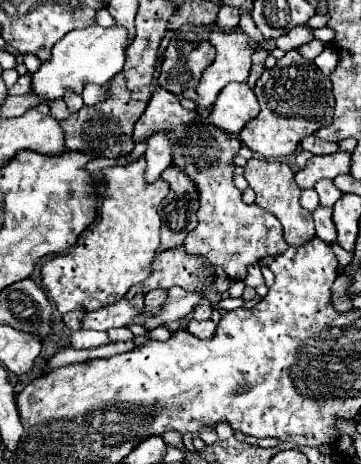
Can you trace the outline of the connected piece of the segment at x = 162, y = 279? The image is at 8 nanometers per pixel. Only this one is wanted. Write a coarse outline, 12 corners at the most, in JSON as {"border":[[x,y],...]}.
{"border":[[185,247],[157,253],[151,277],[127,297],[153,289],[203,291],[211,303],[209,263]]}

